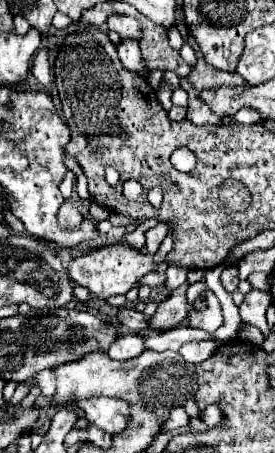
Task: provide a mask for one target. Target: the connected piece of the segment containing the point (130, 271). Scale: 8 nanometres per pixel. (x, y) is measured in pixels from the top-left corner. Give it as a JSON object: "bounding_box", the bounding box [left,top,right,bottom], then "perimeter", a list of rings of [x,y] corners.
{"bounding_box":[68,242,156,300],"perimeter":[[[114,242],[114,244],[106,244],[98,250],[90,250],[88,254],[72,260],[68,266],[68,276],[78,286],[88,288],[94,296],[104,300],[104,298],[114,296],[114,294],[126,294],[130,288],[138,286],[140,280],[148,272],[154,272],[154,270],[156,270],[156,264],[152,260],[152,254],[136,250],[124,242]]]}

